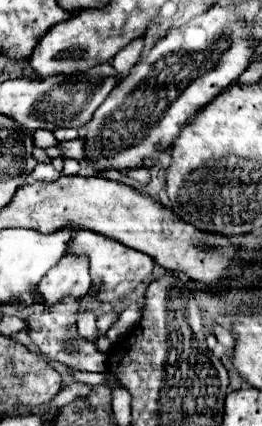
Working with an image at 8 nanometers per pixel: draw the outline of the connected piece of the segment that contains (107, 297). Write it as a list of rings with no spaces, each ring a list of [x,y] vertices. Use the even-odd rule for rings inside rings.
[[[78,230],[78,234],[70,242],[70,252],[74,252],[74,254],[86,252],[86,256],[90,256],[92,284],[98,286],[96,298],[104,300],[104,302],[116,302],[122,296],[126,296],[128,292],[132,292],[140,282],[144,282],[148,278],[148,274],[152,274],[152,268],[154,268],[154,260],[150,256],[146,256],[134,248],[128,248],[114,238],[106,238],[102,234],[94,234],[90,230]]]

